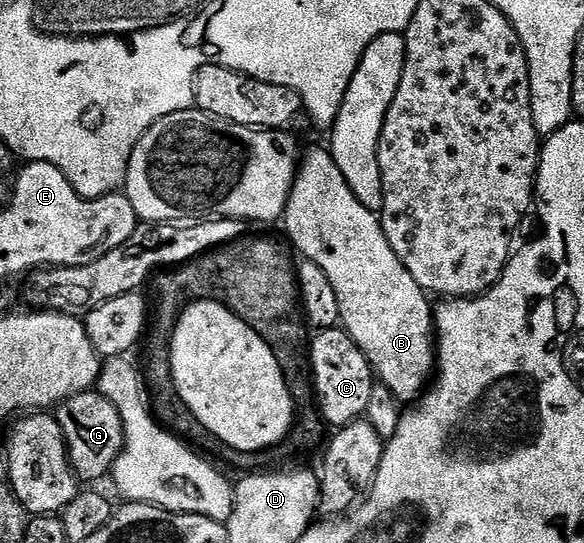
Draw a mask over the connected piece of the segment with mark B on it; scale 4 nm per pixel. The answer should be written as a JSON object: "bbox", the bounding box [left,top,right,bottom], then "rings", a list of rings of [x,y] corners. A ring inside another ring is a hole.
{"bbox":[281,149,437,403],"rings":[[[330,149],[311,150],[308,154],[306,151],[302,155],[295,171],[295,182],[291,185],[287,206],[283,209],[281,222],[282,225],[287,225],[287,234],[291,237],[292,244],[303,253],[302,257],[306,261],[317,264],[317,268],[321,268],[321,272],[325,272],[325,276],[329,276],[329,284],[333,284],[333,292],[337,292],[337,308],[339,309],[339,320],[342,329],[347,331],[348,336],[357,344],[357,348],[361,348],[361,352],[367,357],[367,363],[371,365],[374,377],[382,385],[387,386],[392,396],[400,403],[414,403],[426,391],[437,369],[437,335],[435,332],[433,302],[427,291],[419,287],[417,280],[413,280],[413,276],[409,276],[409,268],[405,268],[405,264],[401,264],[401,260],[397,260],[397,252],[393,252],[393,248],[389,248],[389,240],[385,240],[380,215],[374,210],[365,208],[365,204],[361,204],[361,200],[357,200],[357,196],[353,196],[349,184],[345,184],[345,176],[341,176],[341,168],[337,168],[337,164],[333,160]]]}

